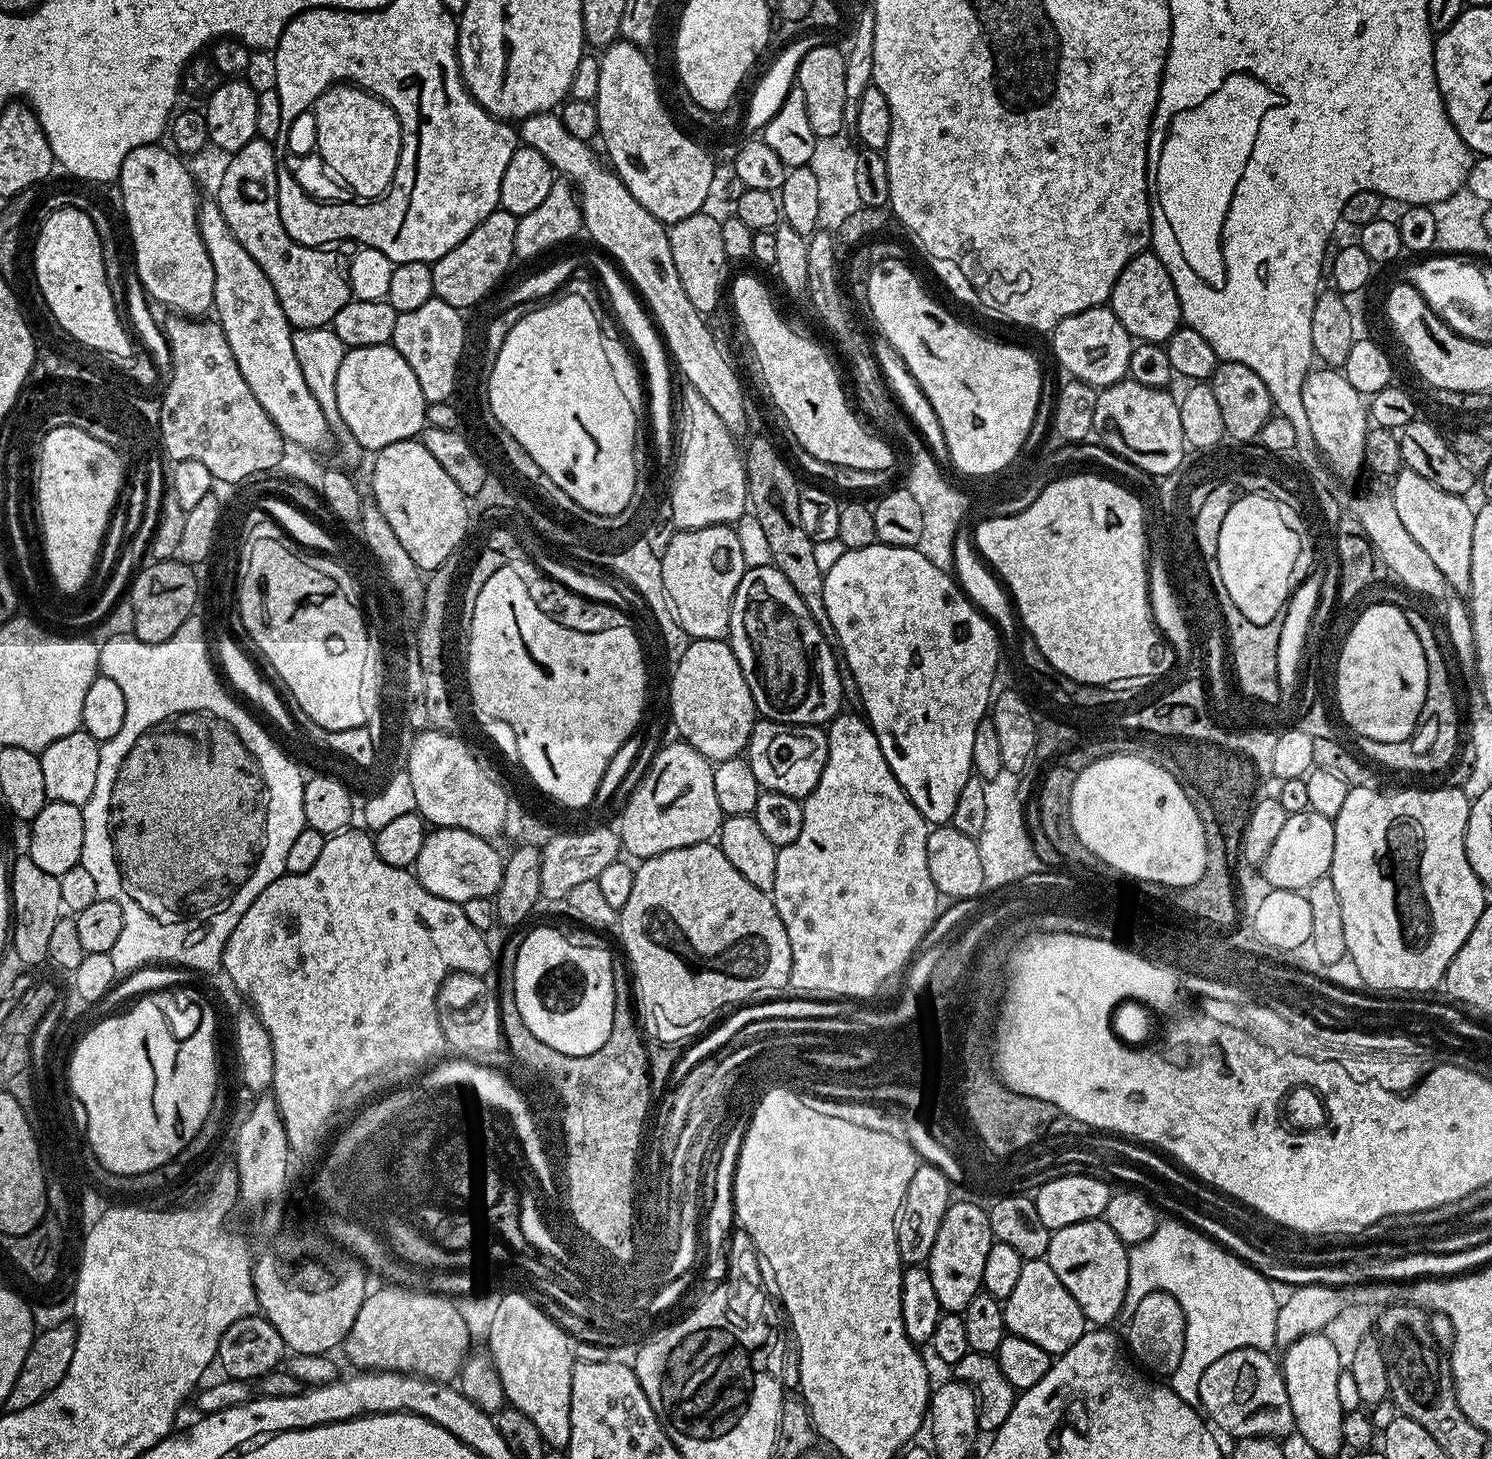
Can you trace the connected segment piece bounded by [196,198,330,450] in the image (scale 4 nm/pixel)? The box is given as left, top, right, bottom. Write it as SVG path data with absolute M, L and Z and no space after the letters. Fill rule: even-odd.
M201 199L197 203L196 221L198 234L202 234L202 246L206 246L210 266L214 266L214 316L226 334L230 354L234 354L234 362L238 362L246 386L250 386L254 398L258 398L262 410L270 414L274 426L278 426L289 445L300 450L326 447L330 422L302 378L302 368L294 355L294 329L286 314L282 314L270 278L266 278L262 266L250 258L246 246L234 238L234 230L230 230L226 218L222 218L222 210L215 199Z

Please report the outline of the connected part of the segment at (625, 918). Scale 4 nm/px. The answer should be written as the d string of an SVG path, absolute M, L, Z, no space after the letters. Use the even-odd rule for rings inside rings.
M705 842L702 844L695 844L694 846L682 846L678 850L666 850L666 854L658 854L657 856L651 856L649 860L640 860L634 868L634 887L630 889L630 898L626 898L626 906L622 906L618 909L618 933L620 932L620 944L622 947L623 955L628 957L628 967L630 969L630 979L632 981L632 987L634 989L634 1004L638 1009L639 1019L642 1021L643 1027L648 1027L648 1032L653 1037L651 1038L656 1042L684 1042L689 1038L695 1037L696 1024L700 1024L703 1020L711 1018L715 1012L723 1013L724 1007L727 1004L731 1006L740 1006L745 1002L751 1001L759 992L768 992L771 988L788 988L792 978L792 955L790 954L790 938L786 938L786 930L782 926L782 918L778 918L778 910L774 906L771 895L769 893L758 890L758 886L752 885L750 882L746 882L746 878L742 878L742 874L738 874L738 870L734 870L734 866L730 866L730 858L726 858L726 854L722 854L719 843Z

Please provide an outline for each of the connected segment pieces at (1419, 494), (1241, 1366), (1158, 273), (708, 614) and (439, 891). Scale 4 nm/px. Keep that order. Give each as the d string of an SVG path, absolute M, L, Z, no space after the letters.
M1405 467L1391 481L1390 491L1398 518L1401 519L1402 526L1413 535L1414 542L1433 559L1434 566L1442 572L1445 583L1455 593L1467 593L1476 521L1473 505L1470 506L1465 497L1450 494Z
M1236 1349L1223 1354L1204 1371L1198 1384L1200 1406L1217 1431L1224 1431L1235 1439L1270 1436L1284 1440L1293 1435L1293 1411L1290 1410L1283 1371L1271 1358L1260 1349Z
M1151 250L1137 254L1122 270L1122 274L1118 274L1118 282L1114 282L1110 297L1110 307L1128 333L1146 344L1164 344L1182 324L1174 282L1166 266L1162 266L1156 253Z
M715 524L677 530L660 561L668 602L685 636L692 640L724 640L728 636L732 599L746 567L735 527Z
M433 827L424 837L422 850L418 850L414 875L430 894L461 906L470 902L470 898L495 897L502 882L505 857L499 856L492 844L495 843L466 830Z

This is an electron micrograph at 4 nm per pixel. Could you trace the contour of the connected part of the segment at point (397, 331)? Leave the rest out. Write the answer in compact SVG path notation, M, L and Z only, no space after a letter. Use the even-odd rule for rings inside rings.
M433 298L414 310L399 313L394 322L390 343L402 358L406 358L406 366L414 370L414 378L418 378L418 386L422 386L422 394L428 404L453 399L460 361L465 355L464 320L460 316L463 316L461 309Z

